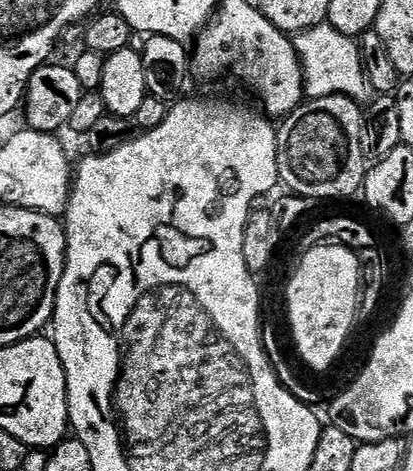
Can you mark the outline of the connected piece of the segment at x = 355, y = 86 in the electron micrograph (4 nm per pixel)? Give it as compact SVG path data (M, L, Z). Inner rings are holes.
M333 25L313 27L310 31L297 36L296 46L302 57L303 66L309 77L308 91L314 99L323 99L329 95L349 95L352 99L365 100L368 92L368 67L362 63L362 55L353 38L345 35Z

